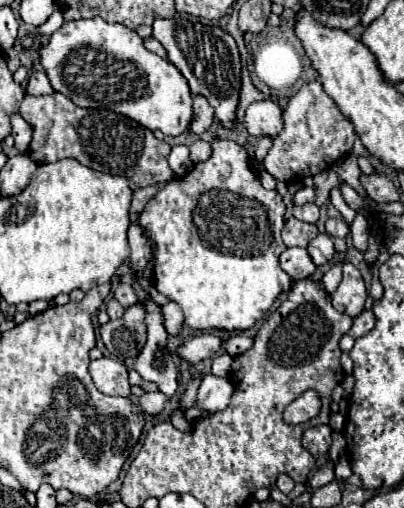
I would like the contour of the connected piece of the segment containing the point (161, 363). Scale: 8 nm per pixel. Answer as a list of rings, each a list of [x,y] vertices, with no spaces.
[[[146,296],[142,302],[146,310],[146,344],[134,360],[134,370],[148,382],[154,382],[162,394],[168,398],[178,394],[178,370],[172,360],[174,354],[168,350],[168,332],[164,328],[162,306],[154,302],[154,298]]]

